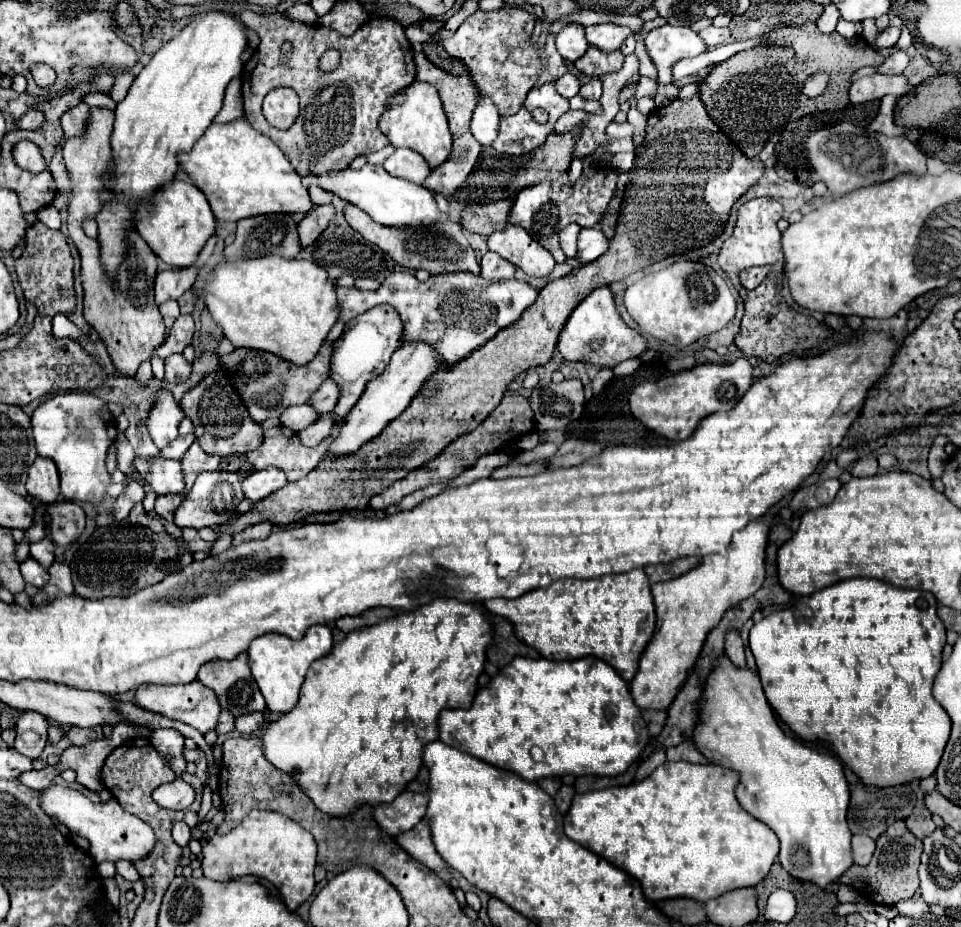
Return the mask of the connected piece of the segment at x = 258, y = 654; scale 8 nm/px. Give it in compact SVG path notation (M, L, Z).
M321 624L311 626L301 640L291 640L281 634L265 634L265 636L255 638L247 648L249 668L267 702L267 708L273 712L283 712L283 714L293 710L295 704L299 702L299 688L305 680L309 666L317 658L325 656L331 648L333 648L331 630Z

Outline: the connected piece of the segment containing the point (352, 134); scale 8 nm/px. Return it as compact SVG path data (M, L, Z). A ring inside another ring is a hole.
M241 8L239 18L245 24L249 24L249 28L255 30L261 38L261 44L257 46L253 58L243 66L243 74L241 74L245 118L257 132L271 138L283 150L283 154L289 158L291 166L295 168L295 172L301 178L331 176L331 174L347 168L357 156L367 156L367 154L377 152L389 144L387 138L379 130L379 118L387 110L389 98L395 96L397 92L401 92L403 88L407 88L409 84L413 84L413 80L415 80L413 48L405 36L405 28L401 24L397 24L393 20L369 20L353 36L339 36L339 34L335 34L335 30L329 30L329 28L323 28L317 24L295 22L295 20L285 18L279 12L265 16L265 14L255 14L249 8ZM285 40L293 42L293 54L283 60L279 54L279 46ZM327 48L339 50L341 64L337 70L333 70L329 74L321 74L317 70L317 62ZM273 88L293 88L301 100L301 114L295 120L295 124L291 126L291 130L277 130L263 116L263 98Z

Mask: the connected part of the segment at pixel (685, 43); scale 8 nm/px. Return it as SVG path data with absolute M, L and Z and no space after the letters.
M665 24L645 34L645 46L659 70L659 84L667 84L671 78L671 66L679 58L693 58L707 52L703 38L691 28L677 28Z

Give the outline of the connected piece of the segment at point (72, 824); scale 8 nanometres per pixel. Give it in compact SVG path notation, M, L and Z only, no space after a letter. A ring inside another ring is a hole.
M51 784L45 790L39 790L39 806L43 812L47 812L49 818L59 820L69 828L69 832L75 832L77 836L83 836L89 840L89 854L93 860L99 862L117 862L117 860L129 860L135 862L137 858L147 856L155 844L155 834L149 824L139 820L137 816L131 816L125 812L115 798L111 798L107 804L93 804L87 796L73 788L65 788L59 784Z

